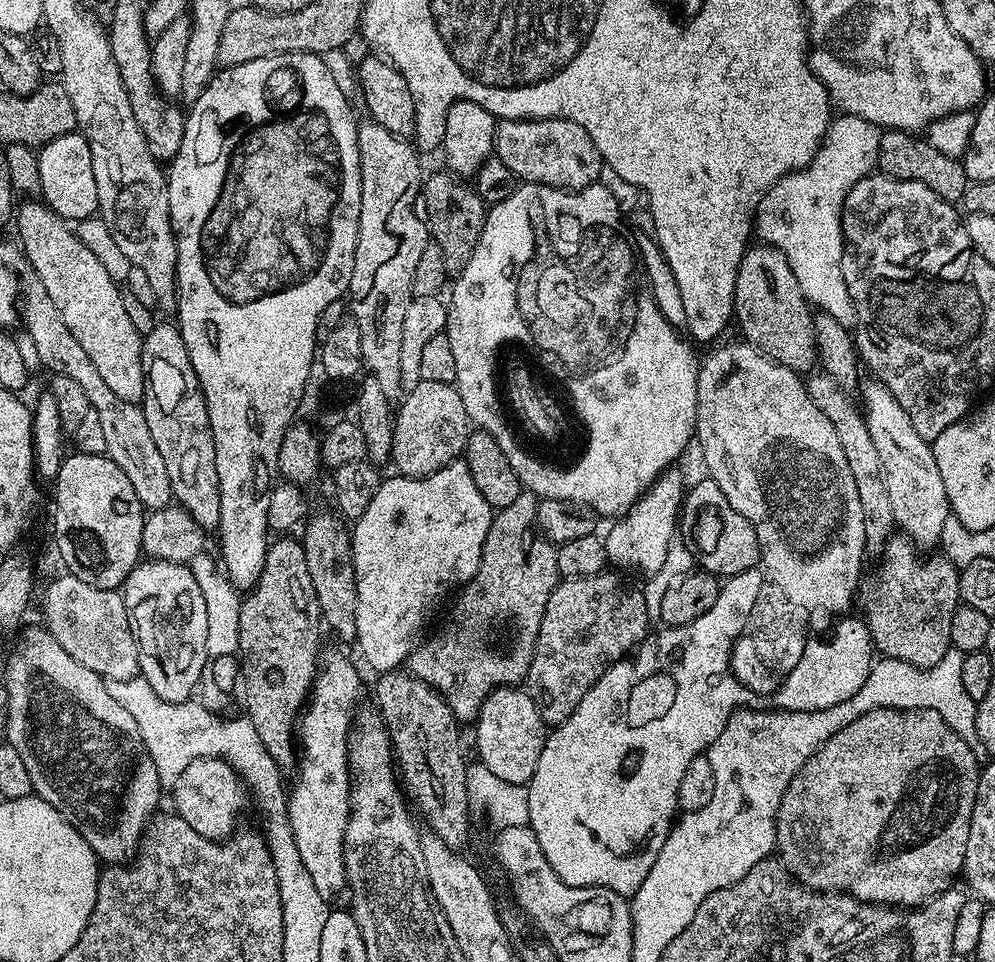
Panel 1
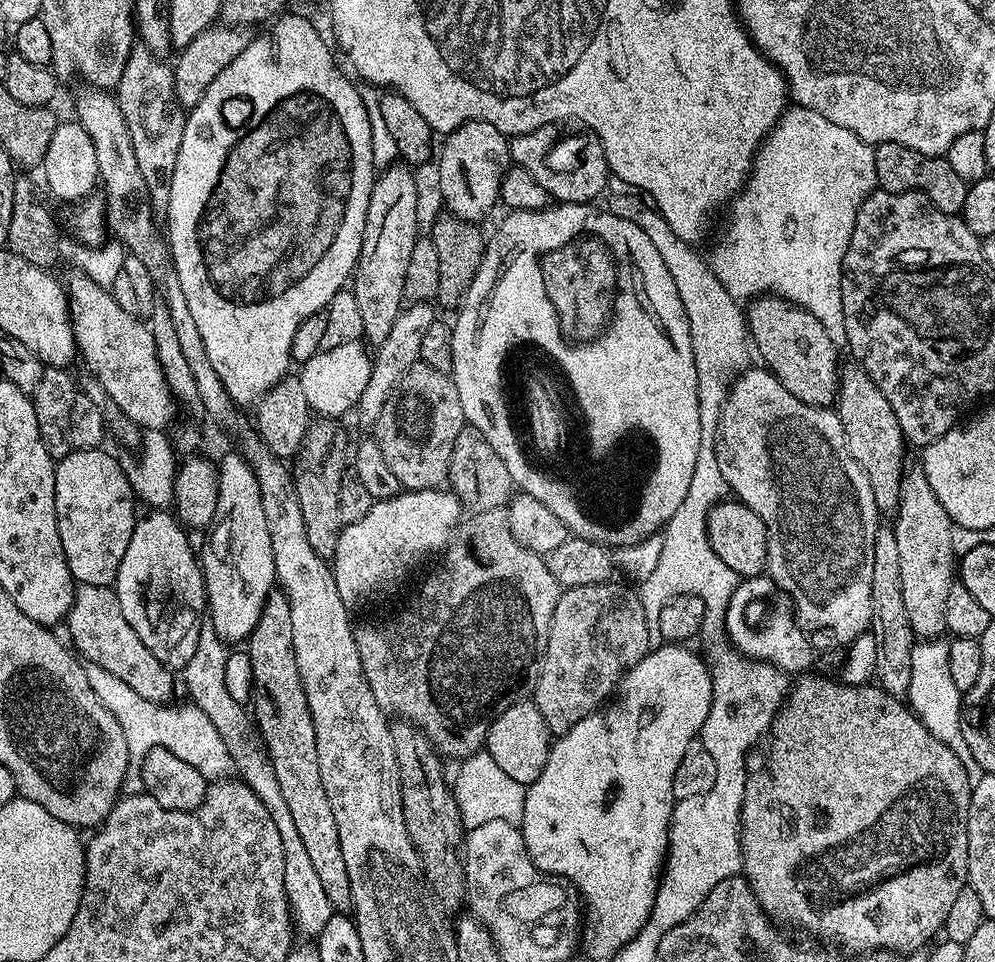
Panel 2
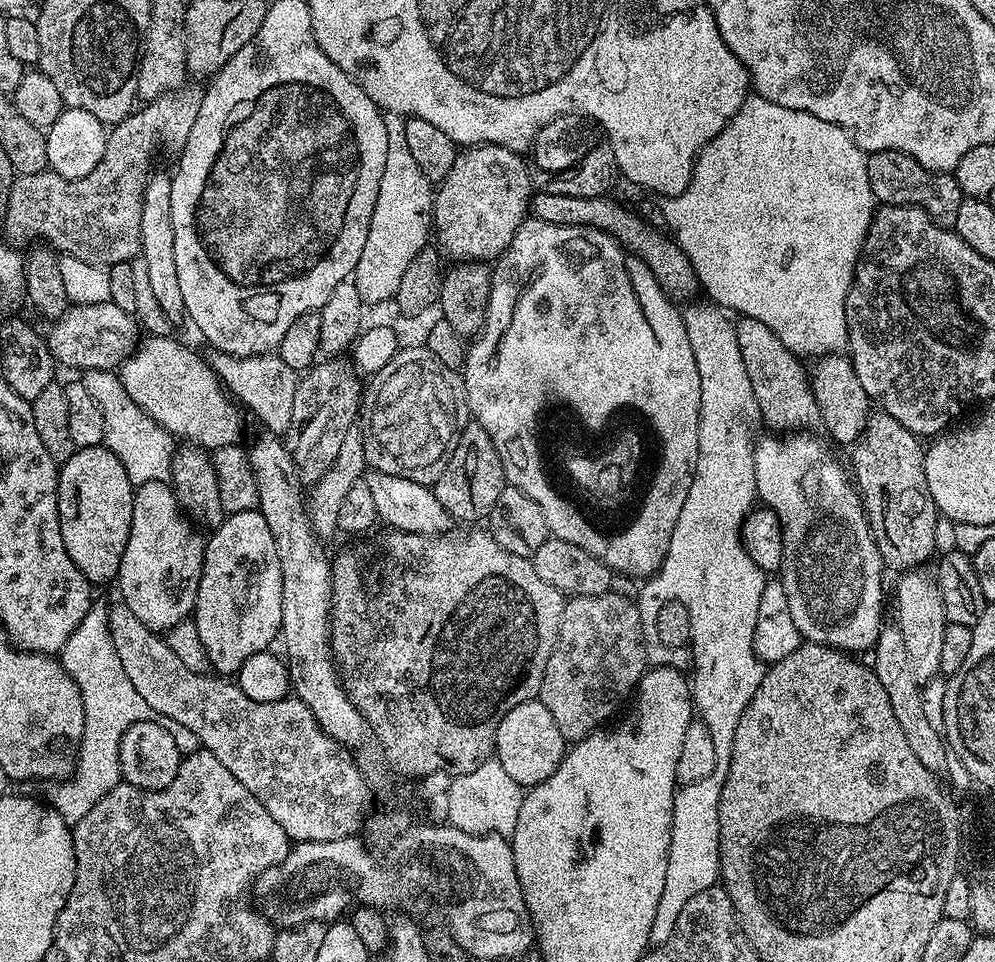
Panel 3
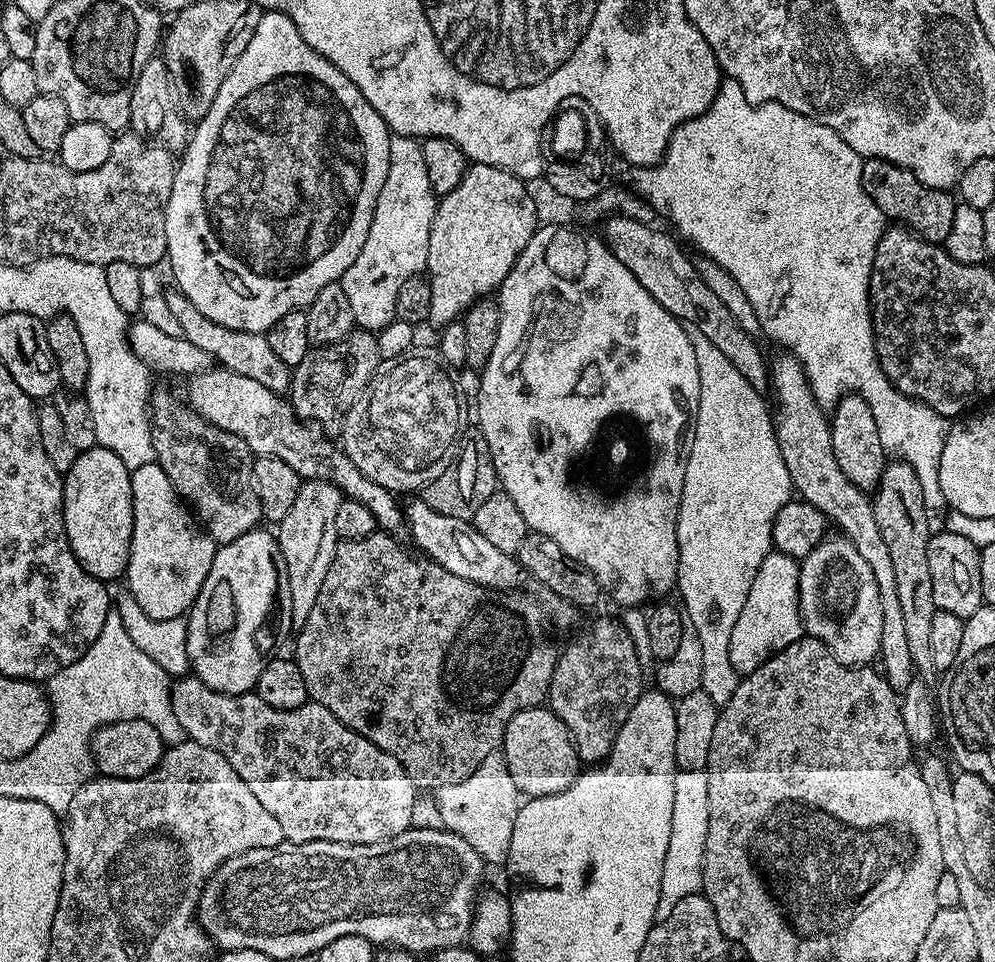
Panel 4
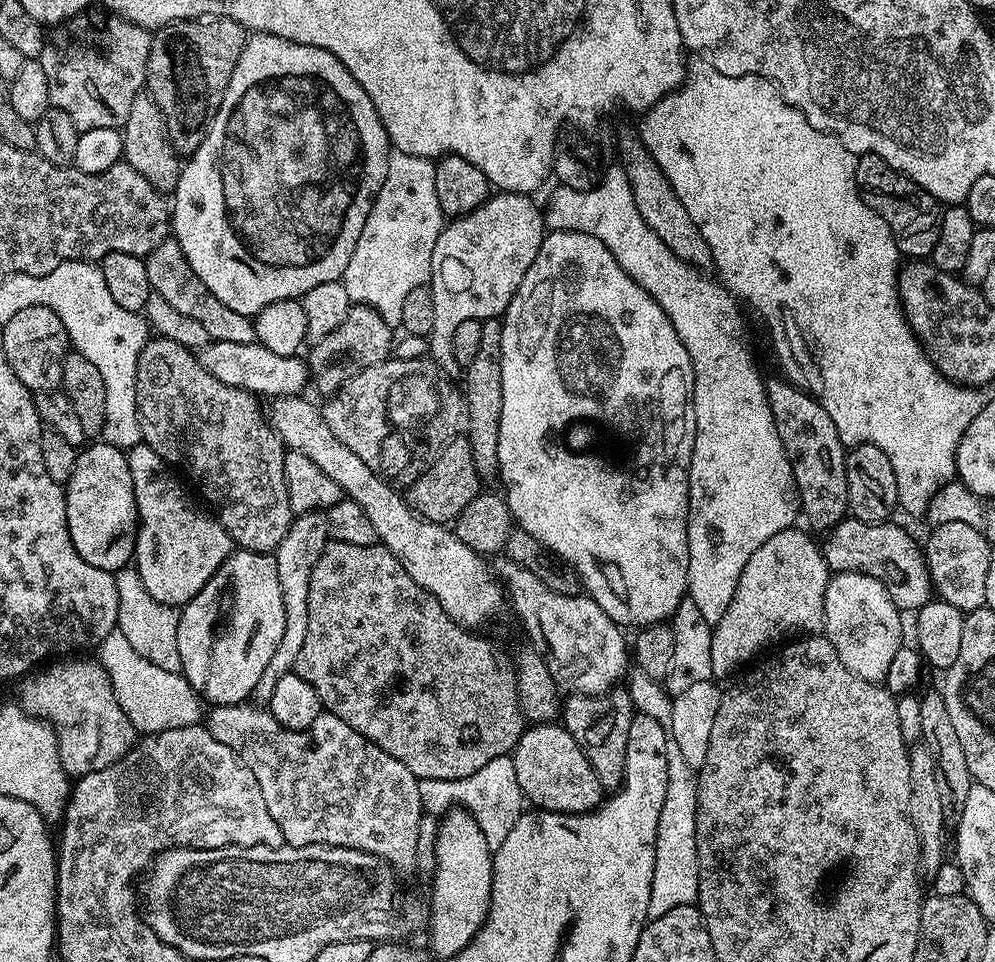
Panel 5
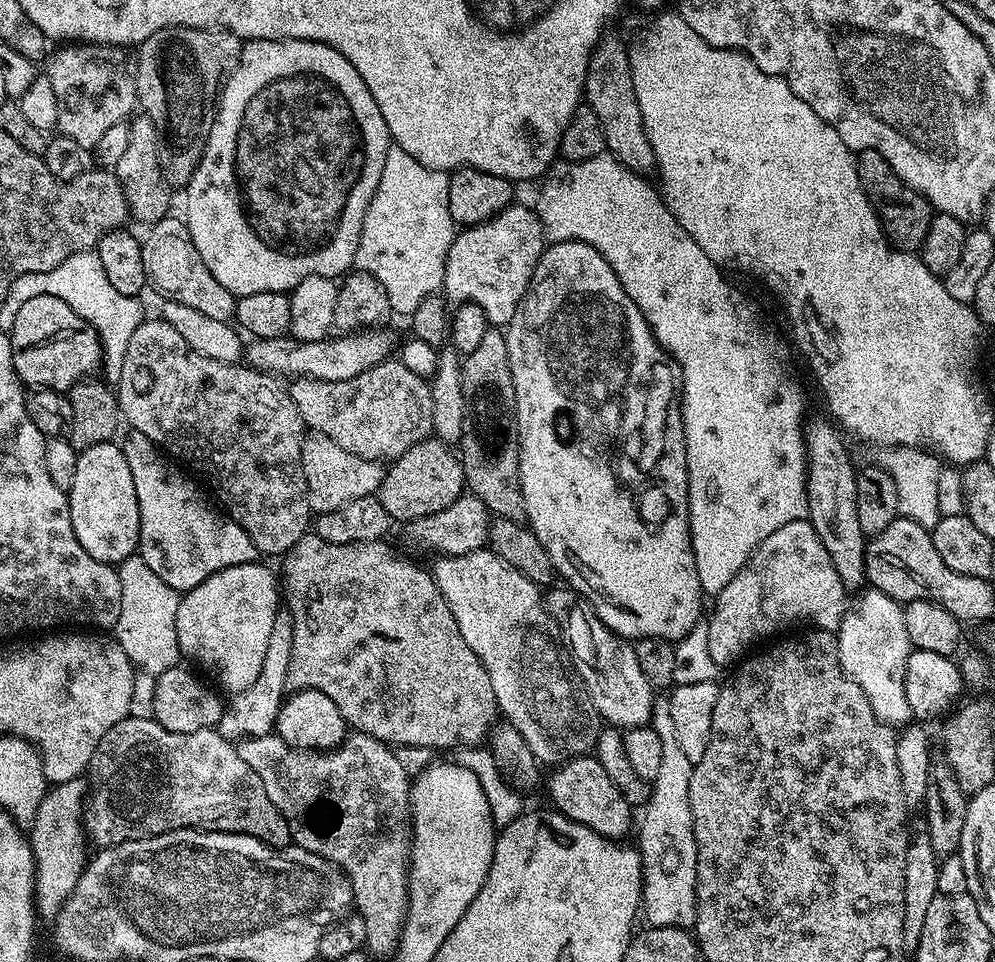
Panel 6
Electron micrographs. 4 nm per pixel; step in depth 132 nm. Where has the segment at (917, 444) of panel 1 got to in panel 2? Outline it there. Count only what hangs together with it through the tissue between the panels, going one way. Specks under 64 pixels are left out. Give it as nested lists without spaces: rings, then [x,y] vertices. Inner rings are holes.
[[[905,471],[904,484],[900,487],[900,507],[894,513],[894,527],[898,538],[898,566],[902,569],[902,598],[906,602],[906,614],[910,614],[910,626],[920,638],[940,638],[946,632],[946,597],[954,583],[954,573],[958,568],[958,553],[953,548],[952,519],[942,510],[942,502],[934,498],[930,482],[926,482],[923,471]]]

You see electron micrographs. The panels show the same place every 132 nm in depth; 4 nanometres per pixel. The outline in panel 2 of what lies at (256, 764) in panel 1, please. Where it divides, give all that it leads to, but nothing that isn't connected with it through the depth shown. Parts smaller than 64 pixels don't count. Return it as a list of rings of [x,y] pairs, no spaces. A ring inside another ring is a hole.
[[[88,662],[84,664],[84,669],[102,706],[106,706],[106,710],[110,710],[110,714],[118,718],[122,734],[126,734],[129,757],[143,757],[151,748],[165,744],[178,754],[178,758],[182,758],[182,762],[190,762],[190,766],[197,768],[209,782],[219,782],[233,775],[230,750],[226,750],[222,734],[218,734],[214,722],[210,722],[210,718],[206,718],[206,714],[202,714],[202,710],[195,704],[184,702],[181,708],[155,704],[142,698],[142,694],[134,694],[134,690],[130,690],[130,686],[122,682],[122,678],[114,678],[114,674],[110,674],[110,670],[102,670],[102,666]]]

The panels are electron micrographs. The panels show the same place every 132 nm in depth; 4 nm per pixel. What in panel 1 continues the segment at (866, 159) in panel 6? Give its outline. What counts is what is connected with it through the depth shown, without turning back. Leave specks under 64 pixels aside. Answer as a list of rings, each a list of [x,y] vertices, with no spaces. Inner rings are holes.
[[[881,131],[876,168],[885,176],[922,182],[922,186],[930,186],[930,190],[934,190],[938,198],[949,202],[963,201],[970,183],[963,163],[957,157],[942,154],[942,150],[934,150],[934,146],[927,138],[911,132]]]

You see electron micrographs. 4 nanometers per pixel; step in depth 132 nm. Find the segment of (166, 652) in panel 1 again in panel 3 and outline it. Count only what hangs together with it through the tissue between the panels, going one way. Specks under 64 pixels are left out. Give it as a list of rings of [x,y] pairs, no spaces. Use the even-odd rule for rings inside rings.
[[[146,482],[133,491],[130,534],[118,577],[119,599],[154,633],[167,633],[195,613],[206,543],[199,534],[197,525],[178,506],[171,483]]]

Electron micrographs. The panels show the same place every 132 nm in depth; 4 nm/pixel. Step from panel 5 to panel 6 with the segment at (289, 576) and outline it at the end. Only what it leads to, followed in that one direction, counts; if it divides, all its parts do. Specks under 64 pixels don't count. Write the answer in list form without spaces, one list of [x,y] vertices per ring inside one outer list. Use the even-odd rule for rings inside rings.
[[[278,614],[274,618],[274,630],[270,630],[270,643],[266,645],[266,658],[262,658],[262,670],[258,678],[254,678],[254,683],[249,688],[235,693],[227,701],[218,731],[228,740],[239,742],[248,737],[273,735],[276,719],[289,691],[288,671],[293,646],[292,617]]]

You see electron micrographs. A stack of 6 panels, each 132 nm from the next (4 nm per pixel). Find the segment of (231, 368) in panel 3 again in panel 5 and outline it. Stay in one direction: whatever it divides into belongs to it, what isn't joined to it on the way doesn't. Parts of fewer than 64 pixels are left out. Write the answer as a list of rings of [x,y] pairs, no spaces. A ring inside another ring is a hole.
[[[174,238],[154,246],[154,250],[144,260],[144,265],[146,278],[150,278],[152,292],[166,298],[166,302],[170,302],[174,310],[194,318],[194,322],[198,322],[206,330],[209,341],[256,343],[256,325],[253,317],[238,314],[238,310],[230,310],[230,306],[218,302],[218,298],[214,298],[214,294],[206,290],[202,278],[198,278],[198,274],[190,270],[190,262],[186,262],[186,254],[182,254],[182,246],[178,246]]]

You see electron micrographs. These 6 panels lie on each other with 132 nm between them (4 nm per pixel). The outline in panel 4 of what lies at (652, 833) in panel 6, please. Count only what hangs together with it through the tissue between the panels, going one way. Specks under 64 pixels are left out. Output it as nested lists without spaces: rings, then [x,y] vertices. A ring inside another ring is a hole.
[[[677,771],[674,778],[674,814],[670,818],[670,847],[666,849],[666,862],[662,862],[662,890],[658,894],[657,920],[670,918],[670,910],[674,910],[682,898],[690,898],[703,889],[702,858],[706,854],[706,830],[710,830],[707,771]]]

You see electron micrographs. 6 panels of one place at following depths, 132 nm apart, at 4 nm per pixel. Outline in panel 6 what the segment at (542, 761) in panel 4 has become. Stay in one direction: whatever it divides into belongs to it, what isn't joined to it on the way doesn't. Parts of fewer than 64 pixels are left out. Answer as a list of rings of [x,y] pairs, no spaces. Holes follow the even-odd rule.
[[[595,755],[576,756],[573,760],[559,765],[548,780],[548,796],[552,799],[551,807],[573,824],[581,824],[597,832],[608,840],[623,841],[628,831],[633,831],[633,805],[620,796],[616,784],[608,776],[608,769],[595,760]]]

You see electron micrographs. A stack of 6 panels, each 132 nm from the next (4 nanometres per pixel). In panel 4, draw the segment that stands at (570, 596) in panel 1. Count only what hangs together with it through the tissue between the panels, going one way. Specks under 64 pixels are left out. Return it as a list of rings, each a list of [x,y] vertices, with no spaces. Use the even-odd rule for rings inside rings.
[[[596,620],[577,640],[572,640],[556,657],[554,674],[550,678],[547,707],[566,726],[576,747],[576,756],[585,765],[603,761],[618,738],[618,730],[626,722],[634,702],[638,702],[644,684],[644,672],[640,669],[640,656],[632,636],[616,620]]]

